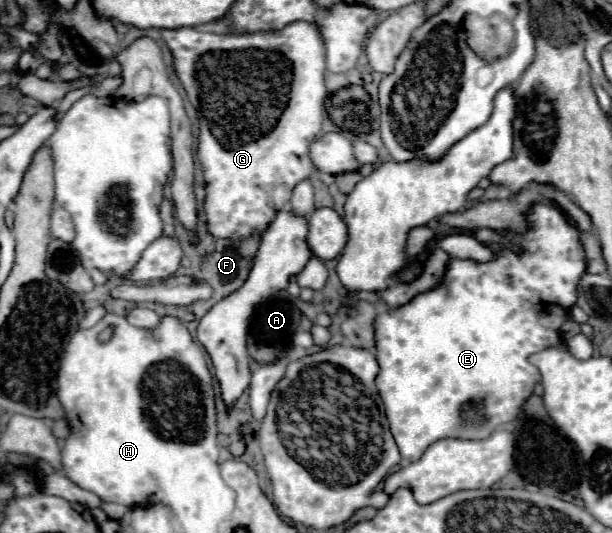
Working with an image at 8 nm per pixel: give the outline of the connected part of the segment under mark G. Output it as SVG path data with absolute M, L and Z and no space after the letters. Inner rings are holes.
M293 22L281 32L257 32L257 34L207 34L197 32L195 28L177 28L177 30L161 30L165 44L173 54L173 68L183 84L189 102L195 106L199 116L199 146L197 146L197 160L203 166L205 176L205 216L207 216L207 232L215 238L229 238L229 240L245 240L253 234L263 234L267 226L273 222L275 214L289 202L291 192L297 182L309 178L315 172L315 166L309 158L309 144L321 130L323 122L323 102L327 98L327 90L323 84L325 76L325 48L321 42L321 34L317 32L315 24L309 22Z

